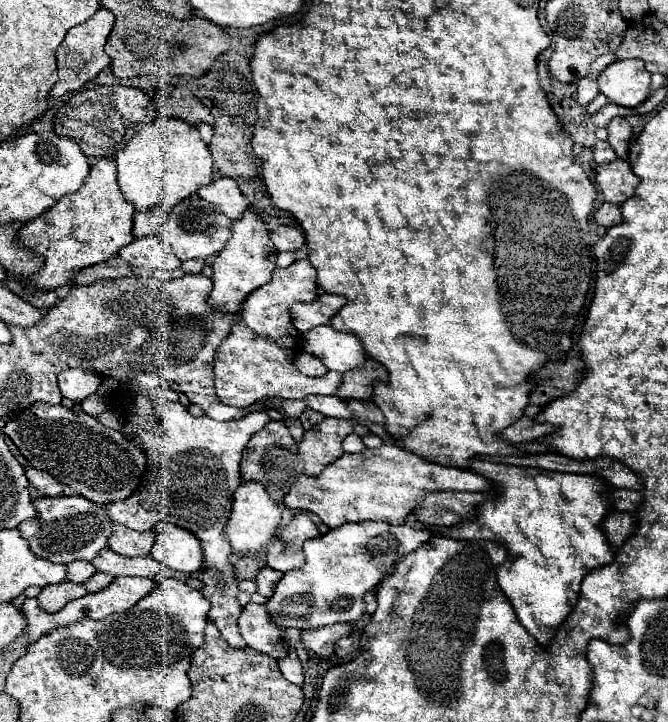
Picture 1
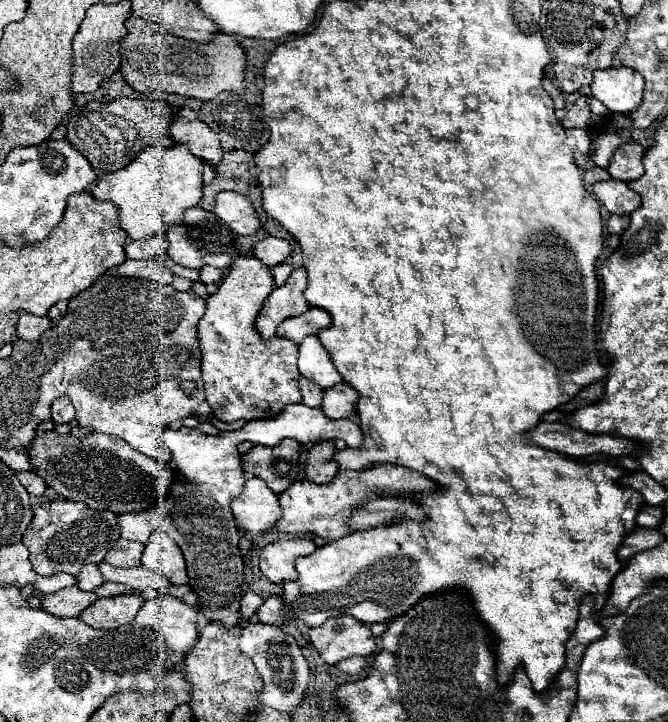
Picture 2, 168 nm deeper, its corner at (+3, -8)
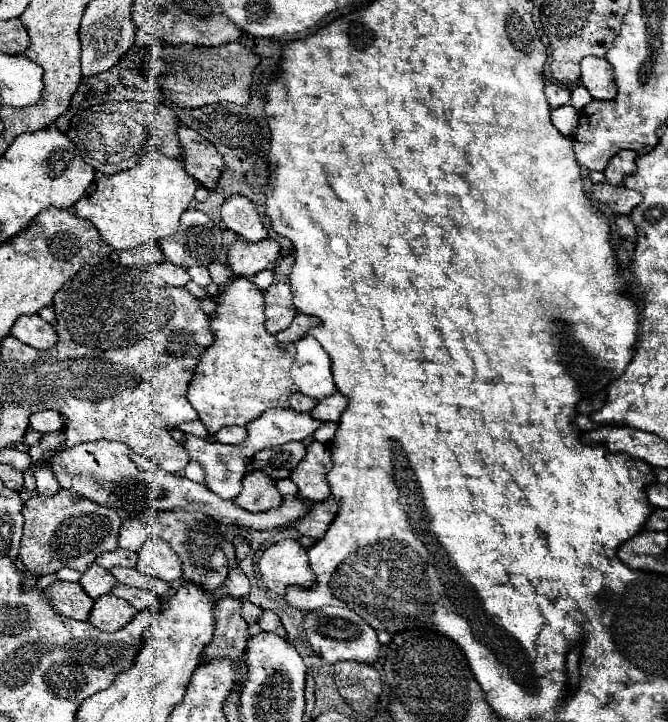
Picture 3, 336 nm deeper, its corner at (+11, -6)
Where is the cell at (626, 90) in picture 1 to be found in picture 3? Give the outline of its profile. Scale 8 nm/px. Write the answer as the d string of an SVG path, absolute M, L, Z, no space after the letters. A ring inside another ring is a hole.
M586 56L582 60L582 84L588 88L594 100L614 100L618 92L612 66L604 58Z

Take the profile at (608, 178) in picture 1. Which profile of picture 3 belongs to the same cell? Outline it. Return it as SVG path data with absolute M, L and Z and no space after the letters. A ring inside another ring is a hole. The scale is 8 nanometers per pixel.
M608 182L592 184L592 198L612 210L614 214L630 214L634 206L642 202L642 196L636 190L628 190L624 186L612 186Z

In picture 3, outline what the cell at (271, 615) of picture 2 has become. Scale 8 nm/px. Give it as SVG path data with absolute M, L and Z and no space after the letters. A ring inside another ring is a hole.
M264 610L262 616L260 616L260 620L258 620L258 624L260 624L260 628L262 628L264 632L276 632L276 634L280 634L282 638L286 638L286 630L284 630L280 618L278 618L274 612Z

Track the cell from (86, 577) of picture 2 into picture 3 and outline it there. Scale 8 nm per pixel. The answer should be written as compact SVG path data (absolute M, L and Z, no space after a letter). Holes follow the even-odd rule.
M96 562L82 574L80 578L80 586L84 588L86 594L90 594L90 598L100 598L104 594L110 592L112 586L116 586L116 578L112 574L108 574L108 570L100 568Z

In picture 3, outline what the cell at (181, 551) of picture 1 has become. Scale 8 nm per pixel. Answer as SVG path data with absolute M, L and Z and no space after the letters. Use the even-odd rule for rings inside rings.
M148 538L138 554L140 554L140 558L138 558L136 568L142 574L160 578L164 582L172 582L182 576L180 558L176 558L176 554L170 550L168 542L164 542L162 538Z

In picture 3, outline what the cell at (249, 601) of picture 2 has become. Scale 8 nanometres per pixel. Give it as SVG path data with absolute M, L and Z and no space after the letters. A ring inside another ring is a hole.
M244 600L244 606L242 606L242 618L244 618L248 624L256 622L256 620L260 618L260 614L262 614L262 610L260 610L256 604Z

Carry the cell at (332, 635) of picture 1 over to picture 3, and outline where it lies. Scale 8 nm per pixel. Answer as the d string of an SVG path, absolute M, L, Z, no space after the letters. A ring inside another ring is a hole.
M326 606L316 612L310 612L304 618L304 630L306 630L308 642L312 644L312 650L330 664L340 662L340 660L356 660L356 662L372 664L378 658L380 642L376 638L376 630L348 608Z

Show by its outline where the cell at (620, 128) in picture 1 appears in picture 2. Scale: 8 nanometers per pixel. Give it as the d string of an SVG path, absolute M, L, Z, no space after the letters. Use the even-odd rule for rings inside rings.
M636 142L624 144L620 150L616 150L616 156L612 158L612 164L608 166L610 176L622 182L640 178L644 174L642 156L644 156L644 148L640 144Z

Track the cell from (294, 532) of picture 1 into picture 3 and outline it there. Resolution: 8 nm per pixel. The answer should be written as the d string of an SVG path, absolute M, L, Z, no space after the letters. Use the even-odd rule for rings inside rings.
M280 540L264 550L258 562L262 582L276 594L284 594L286 586L312 586L316 574L312 572L306 548L298 540Z

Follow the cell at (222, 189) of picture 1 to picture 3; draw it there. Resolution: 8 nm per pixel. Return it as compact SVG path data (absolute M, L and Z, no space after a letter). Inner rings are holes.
M234 194L232 198L226 198L220 214L222 214L224 224L246 240L258 242L268 236L266 228L262 226L260 216L256 214L256 206L246 196Z

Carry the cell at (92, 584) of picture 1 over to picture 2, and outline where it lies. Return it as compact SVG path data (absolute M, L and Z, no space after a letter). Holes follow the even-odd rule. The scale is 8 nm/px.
M104 582L100 588L94 590L96 596L120 596L120 594L142 594L134 588L128 588L124 584L116 584L116 582Z

